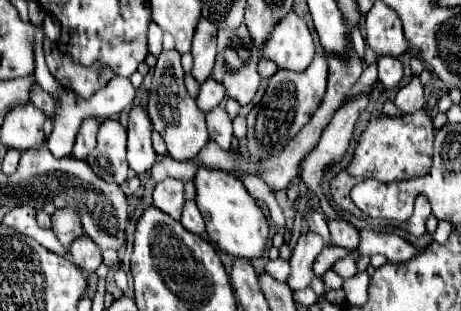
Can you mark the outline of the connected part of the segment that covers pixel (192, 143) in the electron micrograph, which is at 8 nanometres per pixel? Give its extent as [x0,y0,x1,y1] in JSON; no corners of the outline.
[146,51,210,161]

